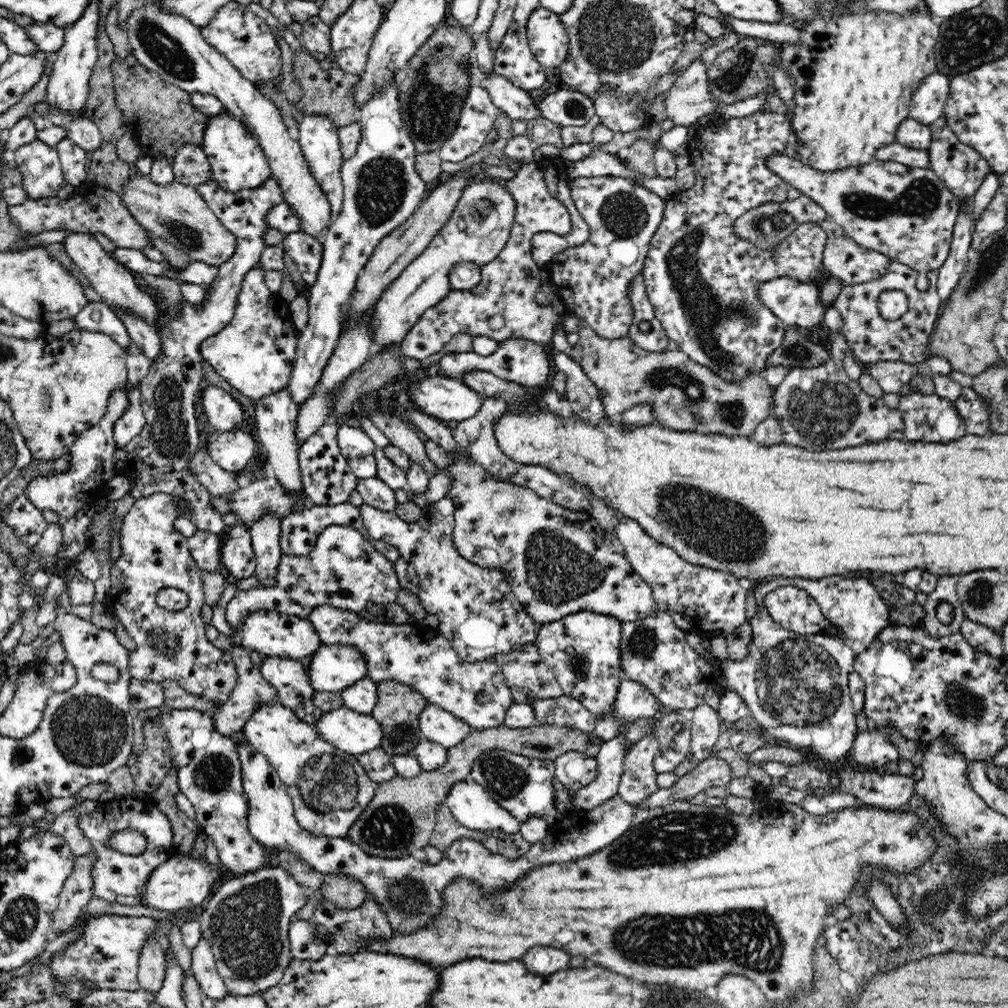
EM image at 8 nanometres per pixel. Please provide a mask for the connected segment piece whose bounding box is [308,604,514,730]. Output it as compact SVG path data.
M328 604L317 606L309 614L308 619L317 630L322 643L347 644L357 648L367 660L367 676L374 682L381 683L386 680L401 682L421 694L428 704L435 704L446 712L451 712L456 718L467 722L473 730L486 730L504 725L506 712L514 704L511 690L505 683L501 668L496 663L492 660L475 663L465 661L442 633L424 624L379 623L364 619L358 613L334 608Z

